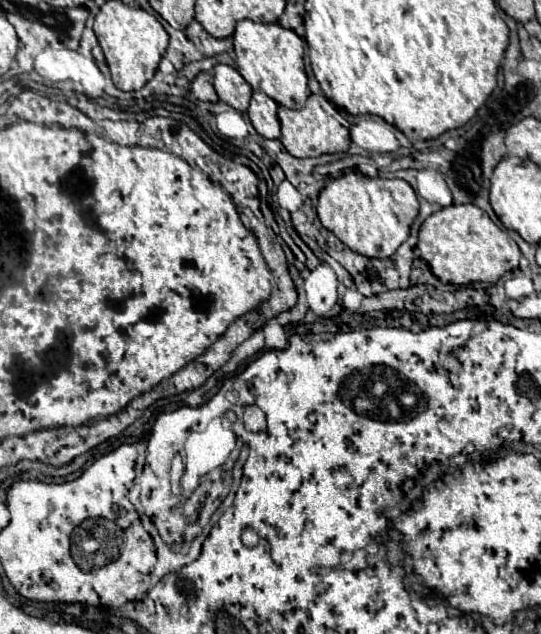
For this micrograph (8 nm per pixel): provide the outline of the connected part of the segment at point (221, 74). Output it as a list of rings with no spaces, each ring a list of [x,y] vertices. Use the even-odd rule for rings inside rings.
[[[216,64],[212,72],[214,72],[214,88],[218,98],[240,112],[246,112],[250,102],[248,92],[252,94],[252,88],[242,78],[242,74],[228,64]]]

